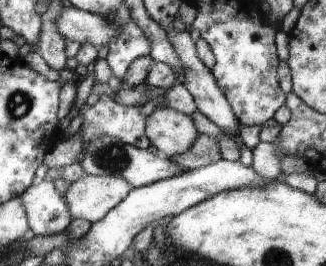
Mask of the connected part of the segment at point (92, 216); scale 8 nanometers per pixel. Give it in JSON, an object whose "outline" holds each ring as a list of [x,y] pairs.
{"outline":[[[87,175],[72,182],[64,195],[72,218],[100,221],[133,190],[125,178],[113,175]]]}

